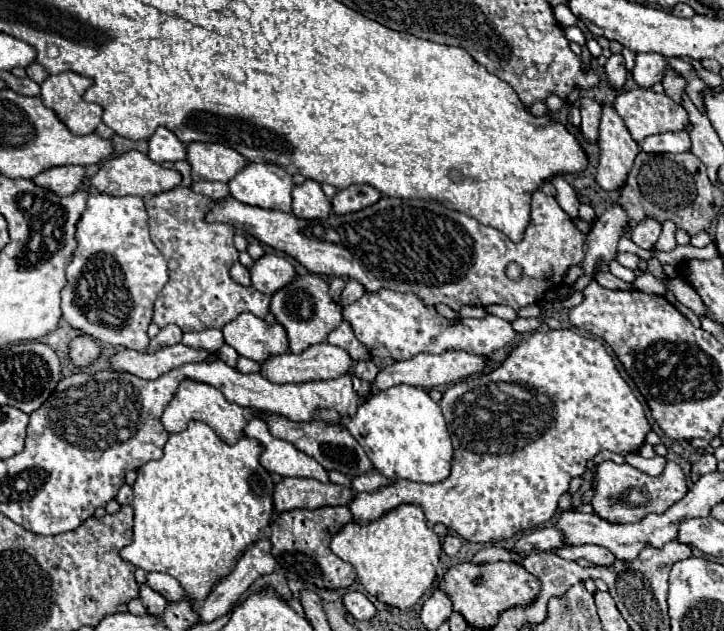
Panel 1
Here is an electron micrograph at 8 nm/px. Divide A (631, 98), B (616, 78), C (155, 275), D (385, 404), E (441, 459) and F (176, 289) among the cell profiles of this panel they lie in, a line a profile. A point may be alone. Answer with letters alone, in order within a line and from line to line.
A
B
C
D E
F

